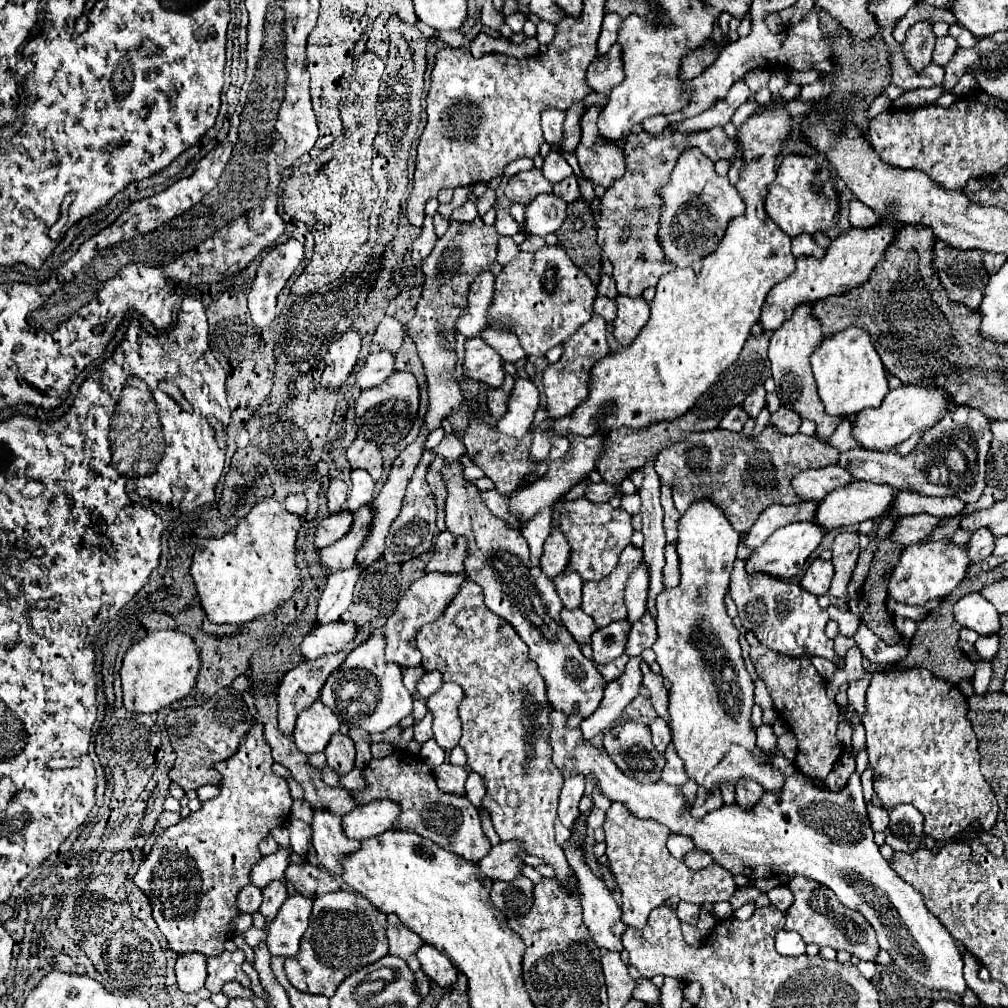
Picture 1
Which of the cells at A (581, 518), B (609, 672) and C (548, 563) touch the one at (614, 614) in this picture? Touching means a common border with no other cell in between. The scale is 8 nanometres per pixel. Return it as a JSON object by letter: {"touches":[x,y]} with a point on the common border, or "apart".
{"A":{"touches":[612,568]},"B":"apart","C":"apart"}

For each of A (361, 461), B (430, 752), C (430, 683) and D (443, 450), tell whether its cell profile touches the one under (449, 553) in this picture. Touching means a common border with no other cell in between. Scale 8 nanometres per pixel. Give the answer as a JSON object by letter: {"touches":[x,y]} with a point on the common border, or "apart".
{"A":"apart","B":"apart","C":"apart","D":{"touches":[460,535]}}

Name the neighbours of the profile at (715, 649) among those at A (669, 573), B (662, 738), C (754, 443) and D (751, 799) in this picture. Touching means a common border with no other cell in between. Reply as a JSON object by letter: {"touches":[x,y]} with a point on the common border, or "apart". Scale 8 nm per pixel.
{"A":{"touches":[679,568]},"B":{"touches":[670,733]},"C":{"touches":[716,505]},"D":{"touches":[753,782]}}

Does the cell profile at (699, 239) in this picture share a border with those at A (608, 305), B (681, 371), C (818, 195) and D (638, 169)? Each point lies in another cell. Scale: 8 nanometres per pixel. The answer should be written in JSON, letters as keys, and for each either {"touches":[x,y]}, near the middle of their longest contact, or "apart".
{"A":"apart","B":{"touches":[722,236]},"C":"apart","D":{"touches":[662,198]}}

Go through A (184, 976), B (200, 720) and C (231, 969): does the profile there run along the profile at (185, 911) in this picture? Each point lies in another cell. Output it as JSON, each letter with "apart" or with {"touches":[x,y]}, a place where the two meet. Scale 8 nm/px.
{"A":{"touches":[194,951]},"B":{"touches":[231,755]},"C":{"touches":[216,955]}}

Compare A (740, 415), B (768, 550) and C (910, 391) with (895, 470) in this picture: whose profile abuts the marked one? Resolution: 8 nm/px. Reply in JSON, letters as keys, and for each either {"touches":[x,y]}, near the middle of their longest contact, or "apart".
{"A":"apart","B":"apart","C":{"touches":[941,419]}}

